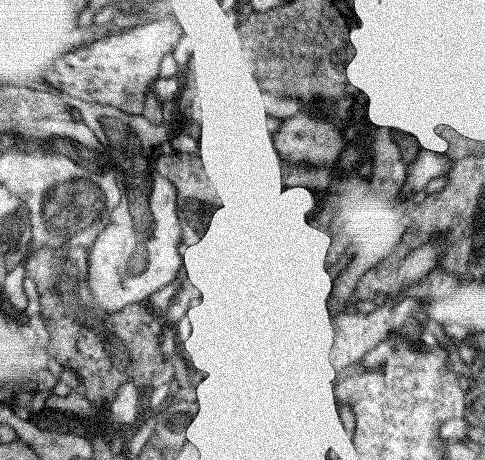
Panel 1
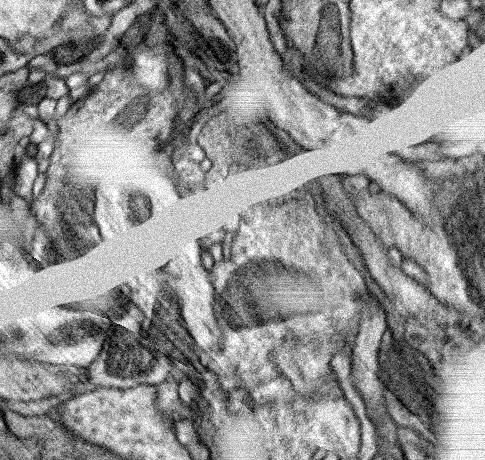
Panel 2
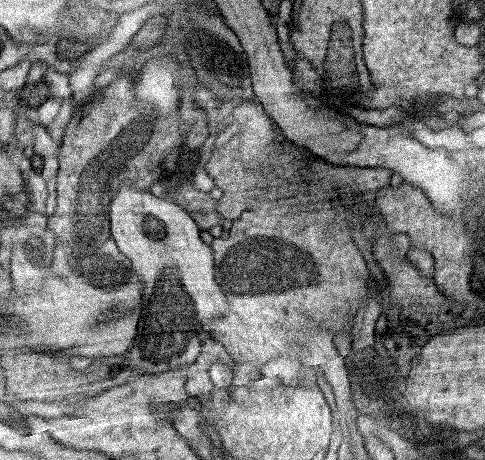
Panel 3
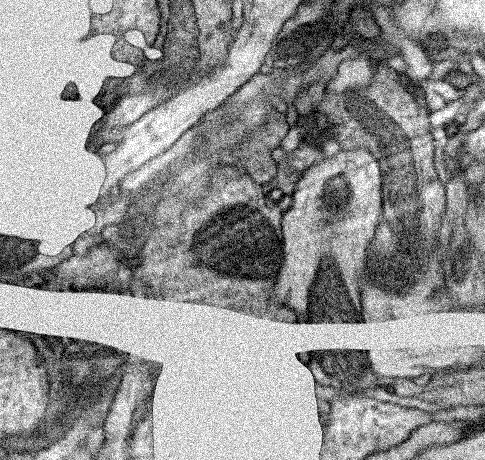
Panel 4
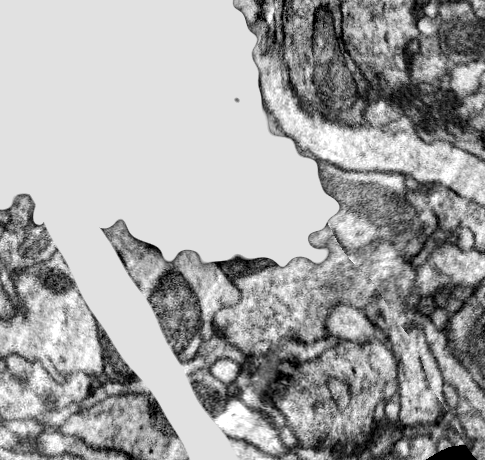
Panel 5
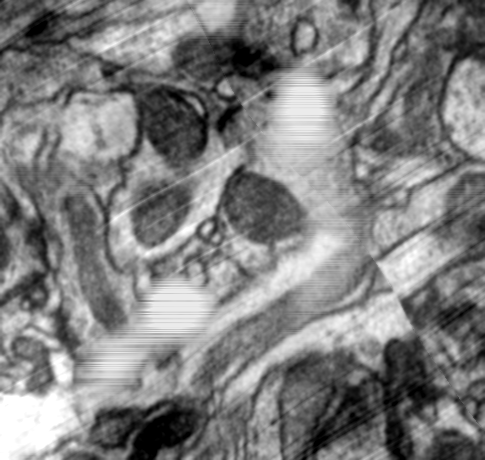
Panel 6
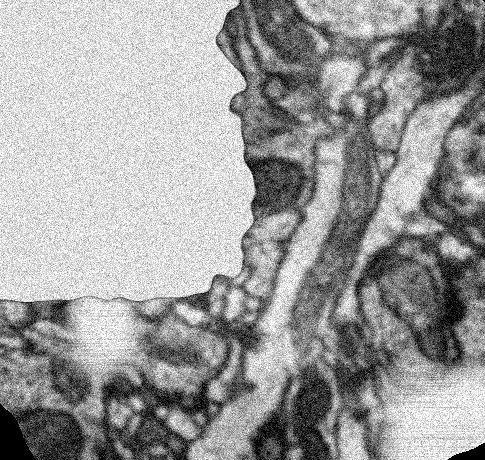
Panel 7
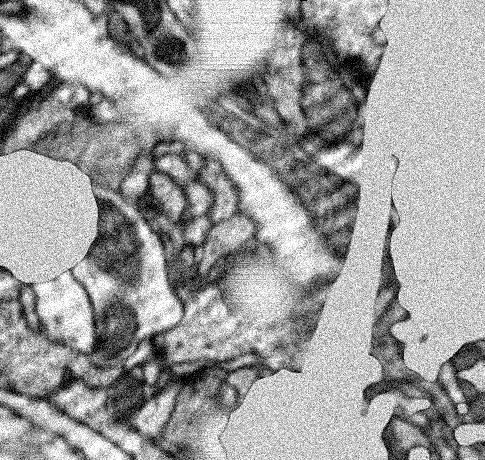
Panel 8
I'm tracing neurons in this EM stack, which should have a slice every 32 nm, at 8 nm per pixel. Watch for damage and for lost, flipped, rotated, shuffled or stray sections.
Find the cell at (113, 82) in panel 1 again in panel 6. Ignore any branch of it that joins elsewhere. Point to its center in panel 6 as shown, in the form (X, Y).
(142, 47)

